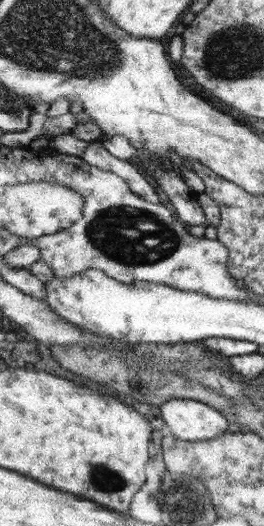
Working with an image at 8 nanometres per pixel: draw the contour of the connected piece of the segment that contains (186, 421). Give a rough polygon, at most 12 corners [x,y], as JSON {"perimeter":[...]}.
{"perimeter":[[172,399],[159,408],[184,441],[212,440],[230,421],[207,402]]}

